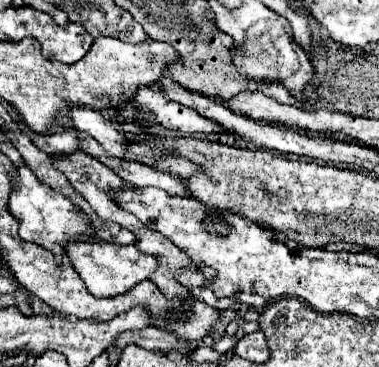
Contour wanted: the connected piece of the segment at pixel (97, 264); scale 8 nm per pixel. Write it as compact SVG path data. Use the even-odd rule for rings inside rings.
M100 240L70 244L68 256L74 264L74 270L80 274L90 294L96 298L112 298L124 294L136 284L150 280L150 274L154 274L158 268L156 258L152 254L140 252L136 246L116 246L116 244L104 244Z

